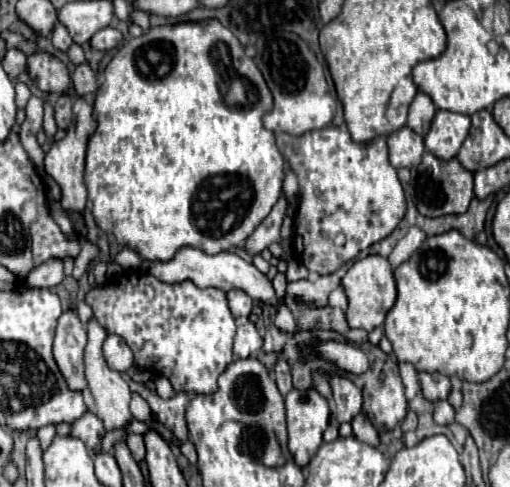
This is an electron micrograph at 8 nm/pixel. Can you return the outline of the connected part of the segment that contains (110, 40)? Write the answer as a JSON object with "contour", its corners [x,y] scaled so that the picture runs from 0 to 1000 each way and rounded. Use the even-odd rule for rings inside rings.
{"contour":[[[206,55],[206,60],[190,64],[190,68],[178,76],[178,97],[190,101],[190,105],[214,105],[214,101],[229,97],[237,84],[241,84],[241,72],[237,72],[229,60]]]}

